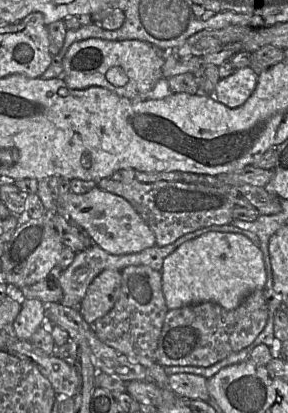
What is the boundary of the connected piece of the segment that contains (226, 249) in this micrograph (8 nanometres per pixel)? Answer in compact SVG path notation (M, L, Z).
M210 231L188 240L170 253L161 270L168 309L215 302L227 310L237 308L255 290L264 290L267 273L263 253L246 235Z

